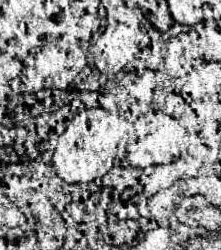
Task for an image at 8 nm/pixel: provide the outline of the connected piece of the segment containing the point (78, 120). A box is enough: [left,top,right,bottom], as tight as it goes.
[52,107,118,183]

